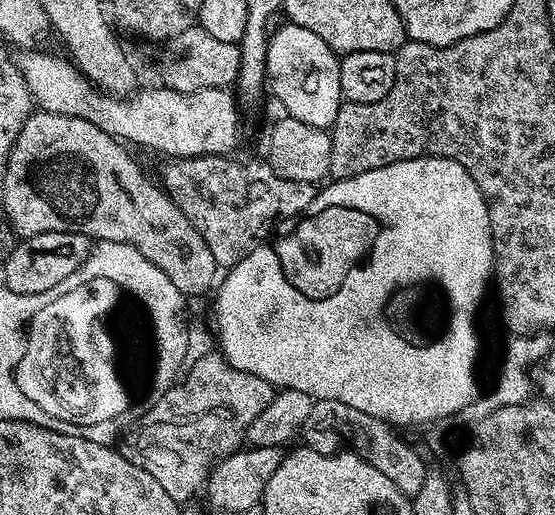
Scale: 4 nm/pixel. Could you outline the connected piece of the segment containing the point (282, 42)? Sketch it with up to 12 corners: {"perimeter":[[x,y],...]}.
{"perimeter":[[285,22],[267,46],[267,88],[307,126],[332,129],[341,61]]}

